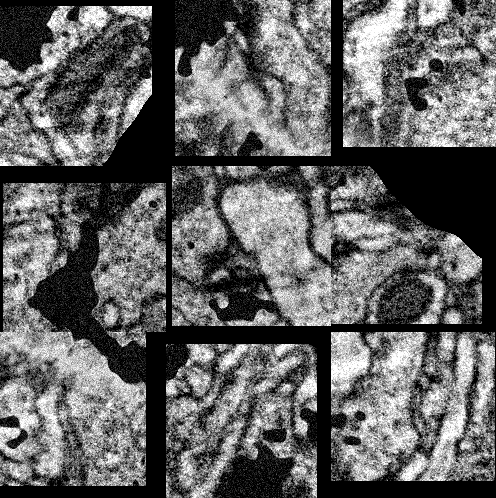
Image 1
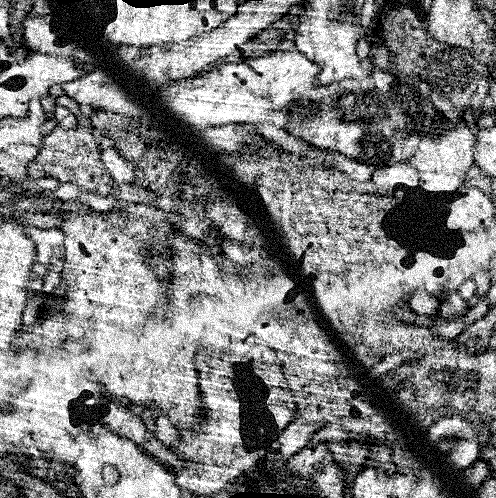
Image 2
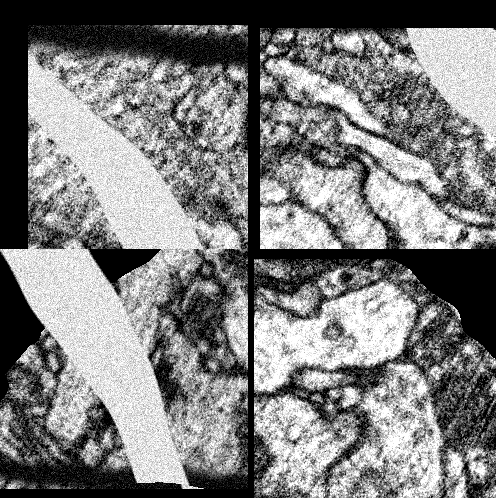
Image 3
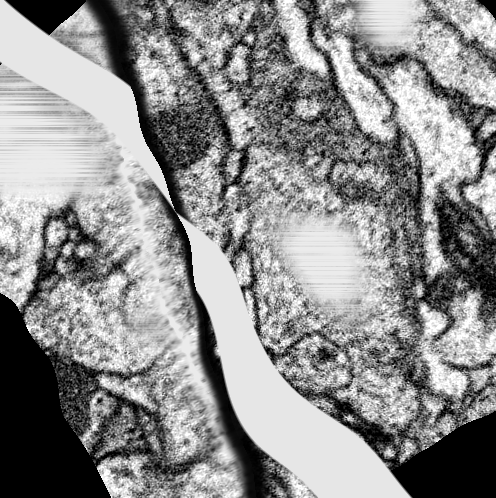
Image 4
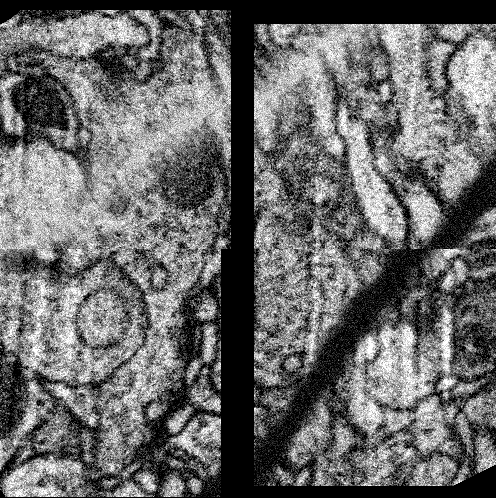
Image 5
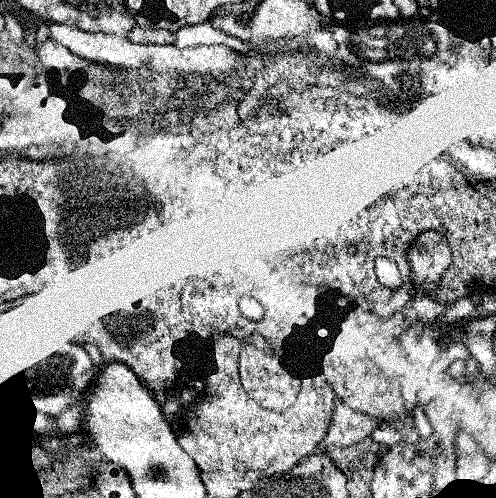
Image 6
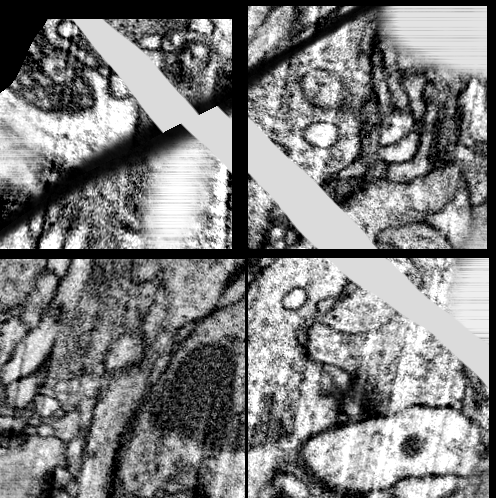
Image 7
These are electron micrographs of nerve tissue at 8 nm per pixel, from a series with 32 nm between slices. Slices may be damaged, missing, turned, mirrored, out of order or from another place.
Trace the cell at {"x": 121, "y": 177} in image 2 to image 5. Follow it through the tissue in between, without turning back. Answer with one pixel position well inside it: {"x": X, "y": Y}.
{"x": 265, "y": 127}

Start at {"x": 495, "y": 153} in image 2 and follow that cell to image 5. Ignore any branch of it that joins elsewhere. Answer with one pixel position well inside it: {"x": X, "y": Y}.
{"x": 429, "y": 433}

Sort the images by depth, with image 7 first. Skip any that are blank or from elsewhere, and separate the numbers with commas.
7, 6, 1, 5, 4, 3, 2

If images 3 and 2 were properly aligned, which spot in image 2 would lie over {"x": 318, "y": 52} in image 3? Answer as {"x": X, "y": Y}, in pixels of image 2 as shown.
{"x": 104, "y": 129}

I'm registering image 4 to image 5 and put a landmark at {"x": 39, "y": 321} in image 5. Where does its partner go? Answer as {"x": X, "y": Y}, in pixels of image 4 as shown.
{"x": 86, "y": 317}

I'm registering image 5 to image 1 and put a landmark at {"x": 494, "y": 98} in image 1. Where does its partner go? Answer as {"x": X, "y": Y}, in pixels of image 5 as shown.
{"x": 320, "y": 264}

